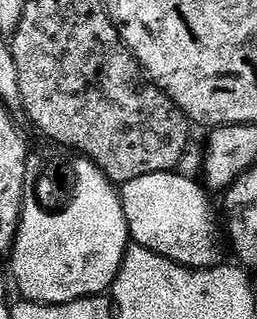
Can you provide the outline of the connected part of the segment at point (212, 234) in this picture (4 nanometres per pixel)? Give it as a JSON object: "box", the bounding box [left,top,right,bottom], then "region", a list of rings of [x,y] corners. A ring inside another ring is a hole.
{"box":[119,172,225,270],"region":[[[154,172],[119,187],[131,241],[197,270],[221,265],[225,231],[216,223],[209,191],[184,172]]]}

